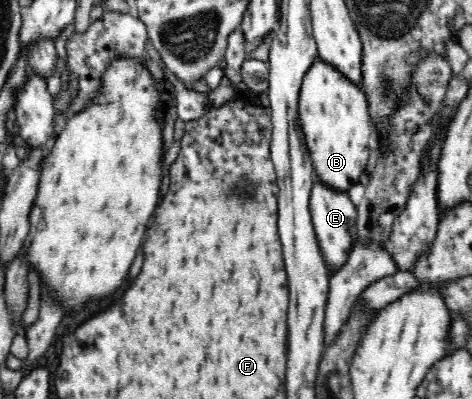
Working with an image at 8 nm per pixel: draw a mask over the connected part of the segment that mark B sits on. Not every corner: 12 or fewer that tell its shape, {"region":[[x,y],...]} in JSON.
{"region":[[318,57],[298,114],[315,177],[363,183],[378,140],[362,88]]}

